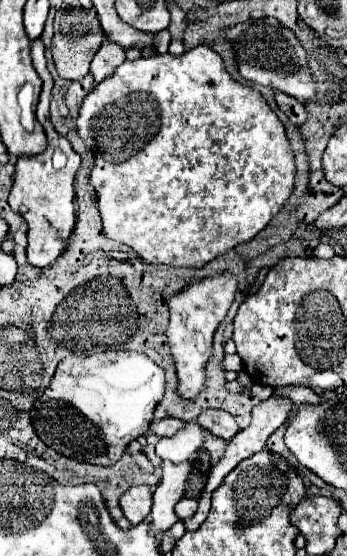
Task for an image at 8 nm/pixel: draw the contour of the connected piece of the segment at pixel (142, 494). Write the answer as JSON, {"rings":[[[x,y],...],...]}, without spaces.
{"rings":[[[133,486],[121,496],[121,510],[125,518],[135,526],[151,512],[151,490],[149,486]]]}

